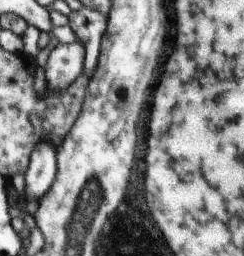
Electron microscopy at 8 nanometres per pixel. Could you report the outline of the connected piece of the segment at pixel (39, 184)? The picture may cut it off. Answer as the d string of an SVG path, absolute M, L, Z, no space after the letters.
M42 140L33 151L30 167L25 173L25 197L28 203L38 201L54 183L57 172L58 147Z

